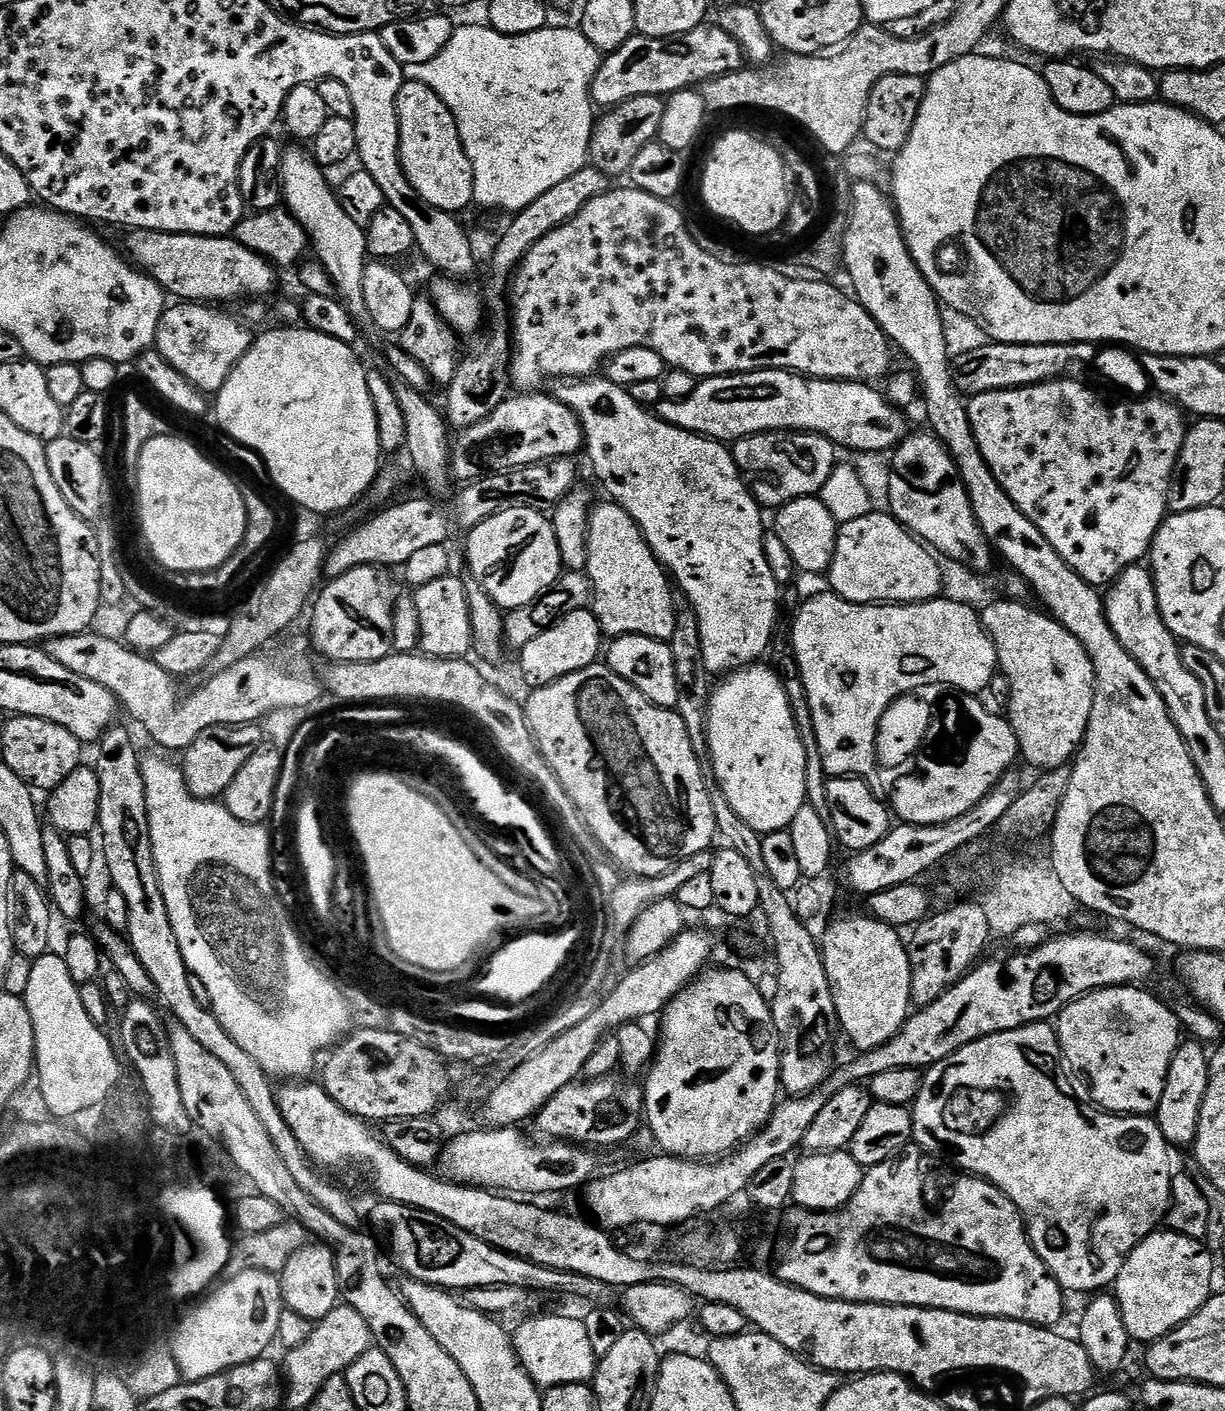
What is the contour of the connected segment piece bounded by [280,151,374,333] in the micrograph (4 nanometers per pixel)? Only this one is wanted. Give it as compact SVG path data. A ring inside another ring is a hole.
M300 152L283 153L280 161L280 191L282 193L282 204L293 219L304 228L307 239L310 241L310 248L316 251L315 259L327 270L328 277L332 280L335 295L339 297L345 308L351 314L353 321L361 333L373 331L374 325L370 314L366 310L366 302L362 294L362 274L364 267L370 263L368 254L368 234L367 231L346 210L342 210L342 202L337 189L328 185L325 169L321 168L311 155Z

